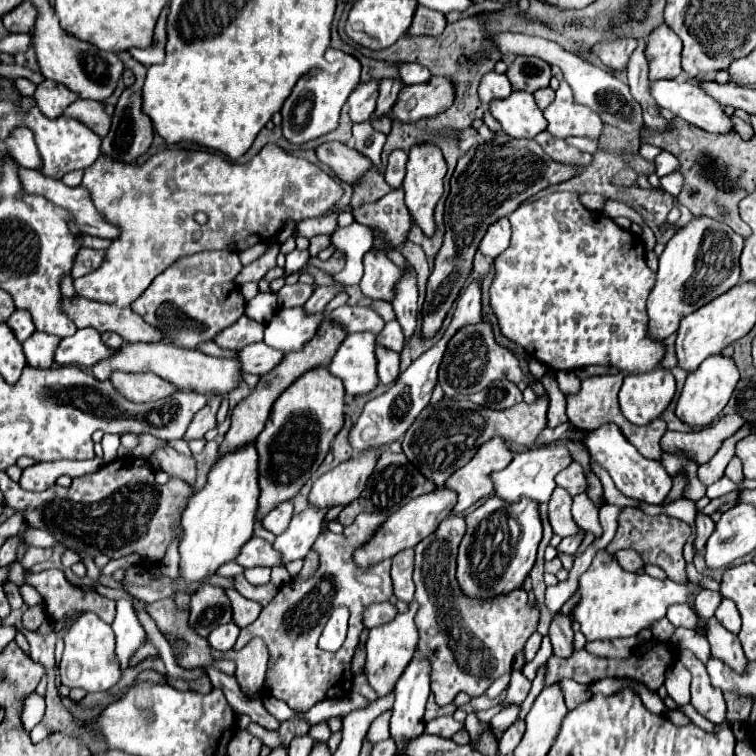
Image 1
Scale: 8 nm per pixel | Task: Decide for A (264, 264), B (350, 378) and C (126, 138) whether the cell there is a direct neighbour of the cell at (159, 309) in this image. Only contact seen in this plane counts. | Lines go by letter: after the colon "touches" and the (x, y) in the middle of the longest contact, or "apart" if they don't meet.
A: touches (237, 276)
B: apart
C: apart

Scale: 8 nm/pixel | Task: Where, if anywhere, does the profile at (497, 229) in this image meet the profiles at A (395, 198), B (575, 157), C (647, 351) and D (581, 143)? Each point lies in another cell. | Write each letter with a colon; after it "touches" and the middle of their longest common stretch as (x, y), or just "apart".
A: apart
B: apart
C: touches (509, 240)
D: apart

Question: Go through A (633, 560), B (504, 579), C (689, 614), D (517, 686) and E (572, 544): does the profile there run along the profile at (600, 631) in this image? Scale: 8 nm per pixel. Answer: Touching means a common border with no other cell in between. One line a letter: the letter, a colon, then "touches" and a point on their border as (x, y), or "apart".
A: touches (621, 566)
B: apart
C: touches (673, 604)
D: apart
E: apart

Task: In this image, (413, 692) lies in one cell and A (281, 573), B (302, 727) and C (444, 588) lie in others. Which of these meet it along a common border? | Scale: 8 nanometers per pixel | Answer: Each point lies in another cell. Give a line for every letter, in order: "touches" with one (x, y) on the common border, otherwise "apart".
A: apart
B: apart
C: touches (429, 668)

